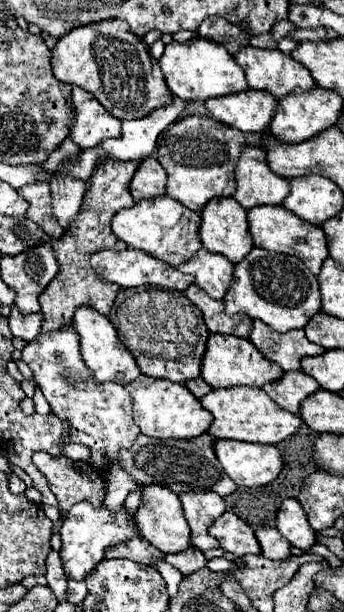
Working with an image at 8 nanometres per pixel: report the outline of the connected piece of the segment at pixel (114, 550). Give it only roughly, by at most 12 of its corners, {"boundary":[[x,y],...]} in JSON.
{"boundary":[[143,537],[105,551],[105,559],[125,559],[155,567],[163,553]]}

